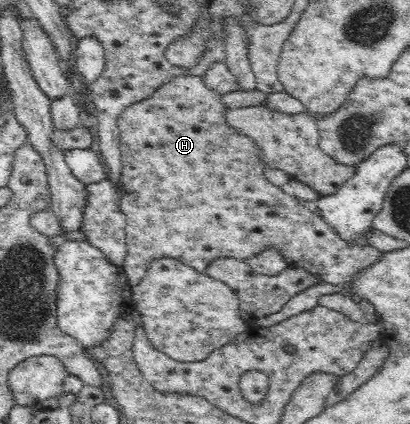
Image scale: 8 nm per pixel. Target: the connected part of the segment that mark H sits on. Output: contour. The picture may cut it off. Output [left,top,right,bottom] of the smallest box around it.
[117,77,382,287]

